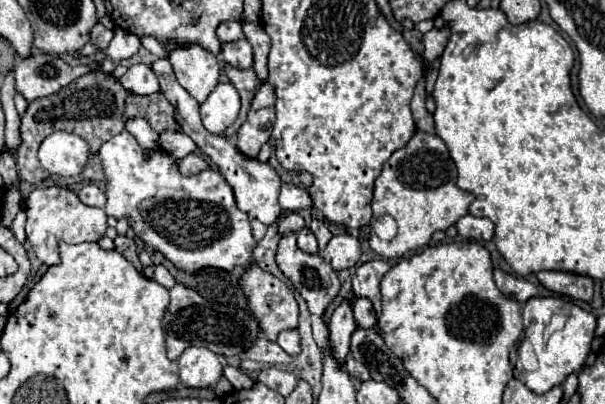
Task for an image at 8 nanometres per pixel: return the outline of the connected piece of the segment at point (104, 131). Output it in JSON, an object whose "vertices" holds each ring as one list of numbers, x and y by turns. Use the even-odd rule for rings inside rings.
{"vertices":[[102,71,86,73,84,77,76,79,72,85,60,89,58,93,52,93,52,97,42,97,42,99,30,101,26,113,22,115,22,127,20,127,22,145,16,151,18,177,32,185,40,185,48,177,52,177,50,173,46,173,42,169,36,153,38,153,40,141,46,135,54,133,56,129,78,133,80,137,84,137,94,155,104,141,108,141,110,137,120,133,124,129,126,121,134,119,134,117,146,119,156,133,180,131,180,127,176,125,176,119,174,119,174,107,168,103,168,99,162,95,162,91,140,97,140,95,128,93,112,75,106,75]]}

